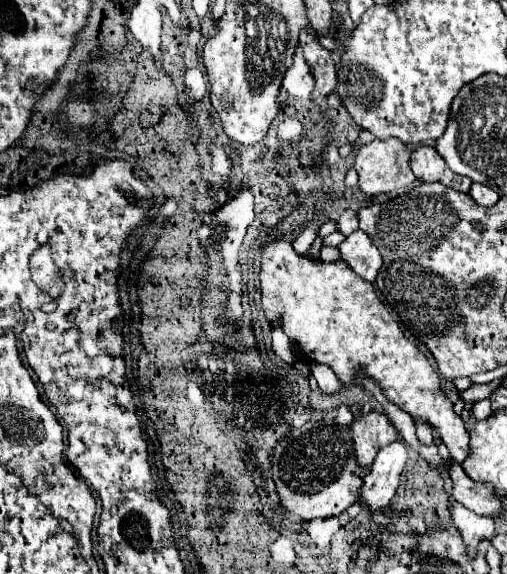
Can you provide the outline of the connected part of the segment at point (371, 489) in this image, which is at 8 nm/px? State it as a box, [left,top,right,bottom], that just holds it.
[358,441,408,513]

